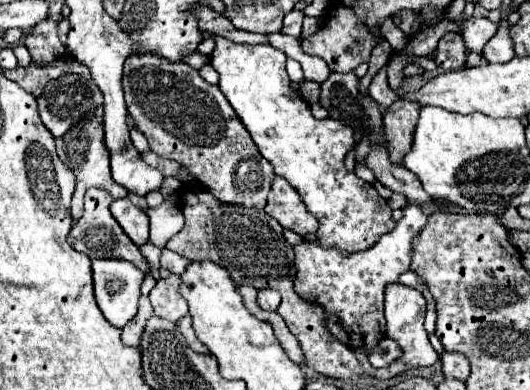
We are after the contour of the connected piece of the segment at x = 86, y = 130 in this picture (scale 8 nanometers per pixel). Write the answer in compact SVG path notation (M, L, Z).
M99 106L93 114L89 114L89 118L81 120L77 126L73 126L73 130L69 130L69 134L63 134L61 138L57 138L57 154L75 172L75 178L77 178L77 188L75 188L75 194L71 200L71 214L73 214L75 222L83 214L83 196L89 188L93 188L93 186L103 188L103 190L111 192L111 196L115 200L127 196L127 190L123 186L117 186L117 182L113 182L113 178L111 178L109 150L103 140L103 106Z

